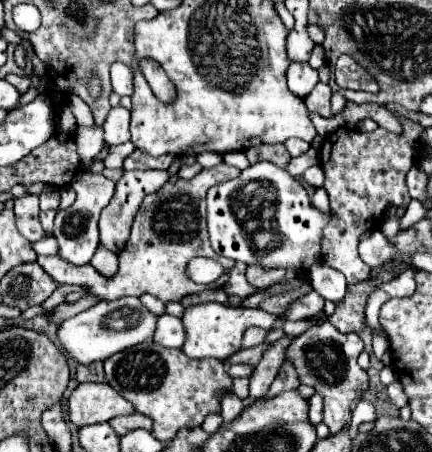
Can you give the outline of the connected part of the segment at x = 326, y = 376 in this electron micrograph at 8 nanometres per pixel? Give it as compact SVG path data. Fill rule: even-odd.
M328 321L306 329L286 347L286 361L294 365L300 383L314 387L324 397L324 423L332 435L346 427L352 403L368 389L368 375L356 363L362 349L364 343L356 333L340 333Z

